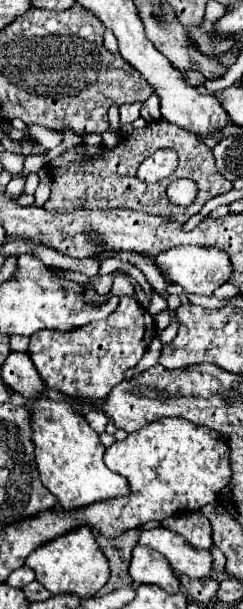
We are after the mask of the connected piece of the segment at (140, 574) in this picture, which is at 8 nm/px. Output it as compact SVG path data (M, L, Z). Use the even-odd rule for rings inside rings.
M142 545L134 547L132 561L130 561L130 577L136 585L140 583L158 585L168 593L180 591L178 577L174 575L170 563L150 547L142 547Z

